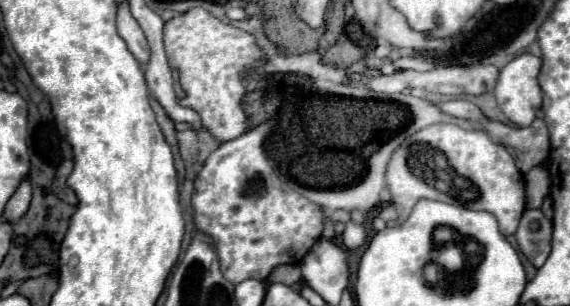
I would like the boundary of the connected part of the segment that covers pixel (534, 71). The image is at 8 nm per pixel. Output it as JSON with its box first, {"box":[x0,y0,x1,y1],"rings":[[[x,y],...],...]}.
{"box":[493,53,541,127],"rings":[[[523,53],[515,59],[511,59],[501,71],[499,71],[499,79],[495,83],[493,95],[497,99],[497,105],[501,107],[501,111],[519,127],[529,127],[535,119],[537,109],[541,107],[541,87],[539,87],[539,71],[541,71],[541,59],[531,55],[531,53]]]}

